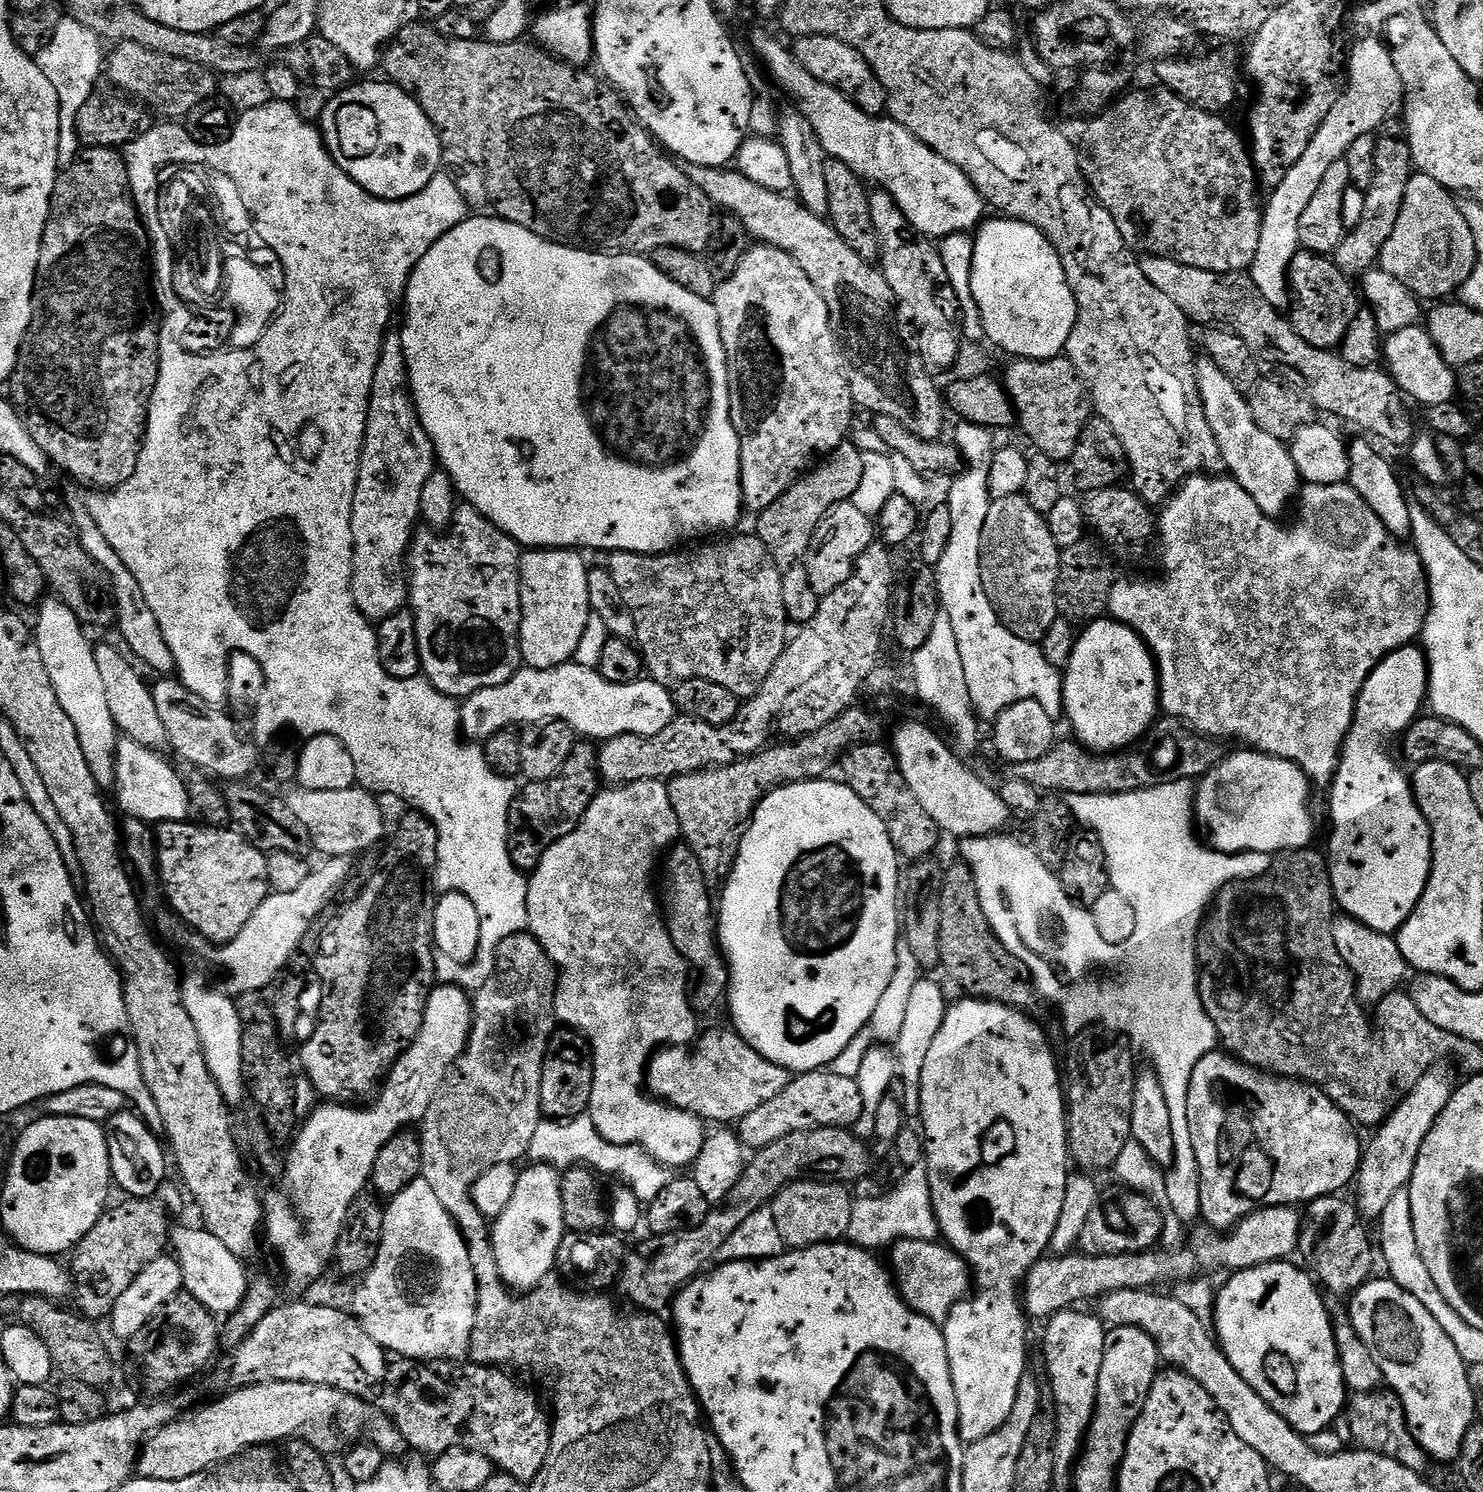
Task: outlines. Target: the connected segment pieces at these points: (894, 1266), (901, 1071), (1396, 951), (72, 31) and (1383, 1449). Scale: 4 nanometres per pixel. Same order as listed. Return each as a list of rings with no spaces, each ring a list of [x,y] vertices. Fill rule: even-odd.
[[[897,1240],[891,1245],[891,1252],[890,1271],[900,1289],[900,1297],[908,1303],[910,1310],[943,1326],[950,1318],[950,1310],[969,1295],[970,1269],[967,1262],[947,1243],[936,1240]]]
[[[921,978],[918,982],[914,982],[914,991],[910,993],[902,1034],[898,1034],[894,1045],[898,1080],[900,1084],[904,1083],[902,1103],[905,1117],[919,1117],[922,1066],[926,1062],[926,1054],[930,1051],[930,1045],[934,1043],[938,1030],[942,1030],[942,1022],[946,1018],[949,1007],[950,1002],[944,996],[944,985],[939,979],[936,981]]]
[[[1347,914],[1339,915],[1332,921],[1334,944],[1342,955],[1342,960],[1356,978],[1357,995],[1363,1003],[1377,1004],[1382,997],[1399,989],[1399,984],[1408,967],[1400,950],[1399,941],[1389,933],[1372,931]]]
[[[71,18],[61,19],[58,30],[54,30],[54,38],[50,38],[50,46],[42,50],[38,57],[38,63],[42,74],[50,78],[54,90],[58,90],[58,106],[60,107],[60,137],[58,138],[58,150],[60,151],[60,163],[67,166],[72,163],[76,153],[81,151],[80,135],[76,129],[78,114],[82,114],[82,106],[86,106],[86,98],[90,98],[97,91],[96,79],[102,76],[102,69],[106,64],[106,56],[102,51],[102,41],[82,22]]]
[[[1384,1390],[1358,1392],[1347,1401],[1346,1420],[1348,1416],[1349,1432],[1347,1435],[1349,1437],[1352,1435],[1360,1443],[1357,1445],[1365,1452],[1382,1454],[1382,1458],[1394,1458],[1394,1462],[1402,1462],[1402,1466],[1410,1470],[1421,1474],[1427,1473],[1430,1457],[1422,1450],[1422,1446],[1408,1428],[1408,1416],[1404,1412],[1403,1402],[1399,1396],[1385,1392]]]

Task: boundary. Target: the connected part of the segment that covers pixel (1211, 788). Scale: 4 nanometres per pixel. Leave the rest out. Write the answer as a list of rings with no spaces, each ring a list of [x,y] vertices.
[[[1255,750],[1240,751],[1244,752],[1221,760],[1195,785],[1194,820],[1208,831],[1207,843],[1217,852],[1230,853],[1283,854],[1309,847],[1316,824],[1308,805],[1314,793],[1308,776],[1289,760]]]

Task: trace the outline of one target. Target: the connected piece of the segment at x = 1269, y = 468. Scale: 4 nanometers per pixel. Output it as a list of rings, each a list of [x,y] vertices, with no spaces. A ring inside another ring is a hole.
[[[1200,358],[1196,361],[1196,381],[1198,394],[1202,398],[1202,410],[1206,410],[1206,422],[1210,422],[1210,430],[1214,430],[1214,438],[1218,438],[1218,450],[1222,450],[1222,458],[1227,475],[1258,502],[1258,506],[1267,516],[1276,518],[1288,503],[1297,499],[1302,487],[1298,470],[1289,445],[1285,441],[1274,438],[1274,434],[1266,434],[1258,422],[1252,417],[1252,405],[1249,397],[1236,387],[1213,360]]]

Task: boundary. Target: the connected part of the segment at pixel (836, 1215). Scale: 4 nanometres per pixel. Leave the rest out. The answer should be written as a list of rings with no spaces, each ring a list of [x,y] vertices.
[[[800,1180],[796,1184],[788,1184],[770,1202],[770,1209],[774,1214],[775,1225],[782,1236],[785,1249],[809,1248],[819,1244],[834,1244],[843,1241],[850,1230],[850,1218],[854,1196],[849,1189],[842,1184],[833,1184],[823,1180]]]

